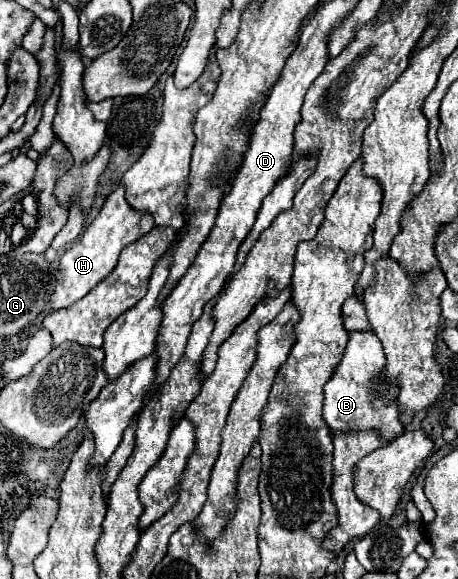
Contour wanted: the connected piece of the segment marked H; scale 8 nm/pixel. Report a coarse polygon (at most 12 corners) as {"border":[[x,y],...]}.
{"border":[[119,184],[61,256],[53,310],[81,300],[155,228]]}

